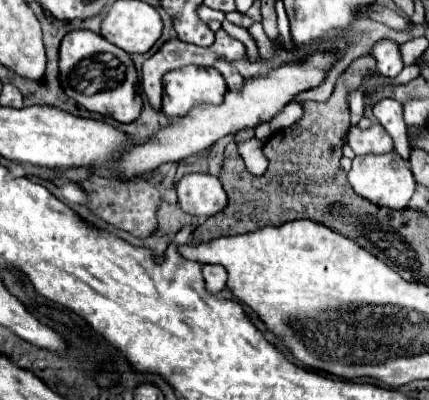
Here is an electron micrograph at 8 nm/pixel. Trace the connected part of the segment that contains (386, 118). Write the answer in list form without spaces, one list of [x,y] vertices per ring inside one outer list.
[[[382,99],[372,107],[372,113],[386,127],[386,131],[392,135],[398,155],[402,155],[402,159],[408,161],[410,147],[406,141],[406,123],[402,119],[402,105],[396,99]]]

